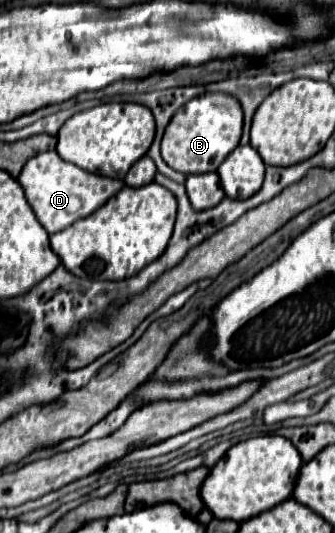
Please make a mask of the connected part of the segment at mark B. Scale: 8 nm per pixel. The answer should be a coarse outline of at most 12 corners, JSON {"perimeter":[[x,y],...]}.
{"perimeter":[[237,97],[185,103],[161,139],[163,161],[209,173],[239,145]]}

